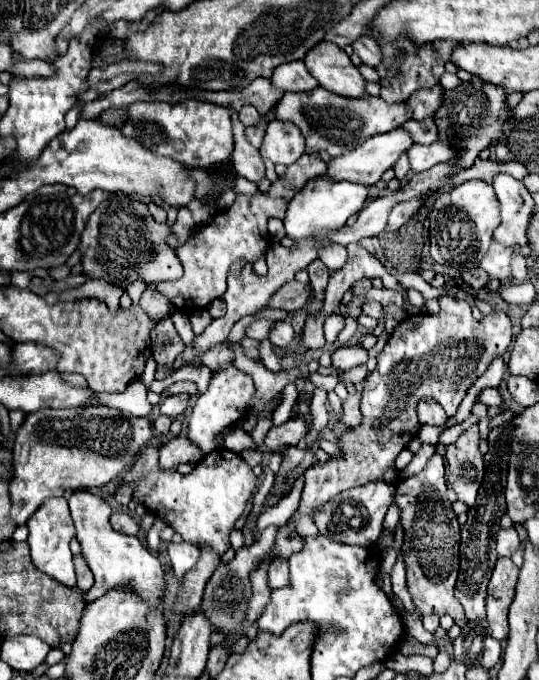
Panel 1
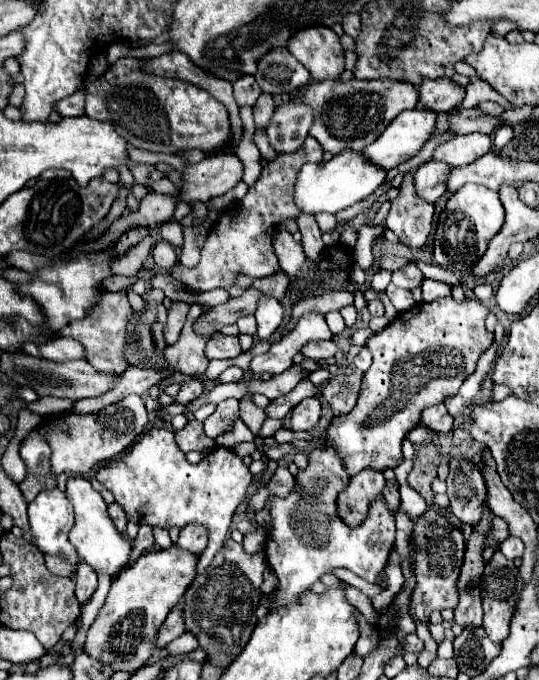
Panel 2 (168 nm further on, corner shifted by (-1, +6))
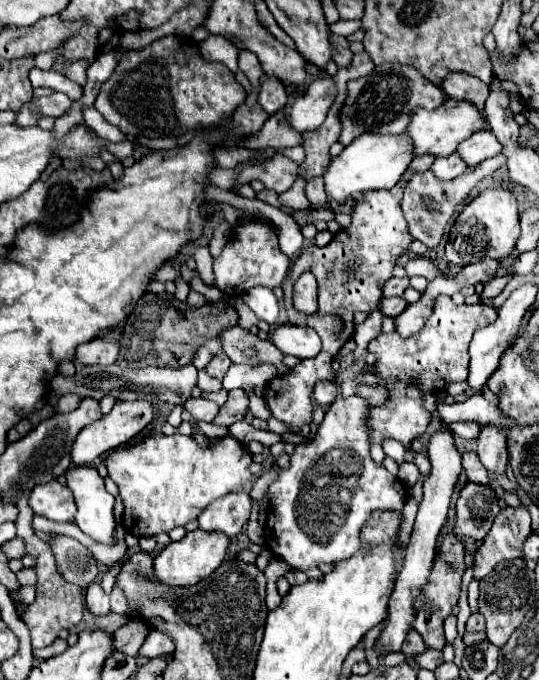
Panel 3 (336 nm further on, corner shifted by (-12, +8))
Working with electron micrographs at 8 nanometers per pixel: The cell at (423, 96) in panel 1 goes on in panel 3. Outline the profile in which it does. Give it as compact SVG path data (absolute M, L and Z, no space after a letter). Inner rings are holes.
M452 72L448 78L442 82L442 90L456 100L468 100L472 102L478 110L484 108L484 102L488 98L488 84L480 82L478 78L464 74L464 72Z

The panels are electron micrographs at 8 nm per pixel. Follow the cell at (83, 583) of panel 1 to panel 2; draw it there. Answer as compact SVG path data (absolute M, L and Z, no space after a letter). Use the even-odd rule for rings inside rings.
M81 560L79 566L77 566L75 582L77 582L77 590L75 590L77 600L81 604L85 604L97 588L97 574L95 574L93 568L89 568L89 564L85 564L85 560Z

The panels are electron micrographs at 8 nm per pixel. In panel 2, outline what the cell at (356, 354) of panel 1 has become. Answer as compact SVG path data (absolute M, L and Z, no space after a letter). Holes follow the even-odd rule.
M321 340L321 342L311 342L307 344L301 354L315 360L315 362L323 362L323 360L329 360L335 356L335 352L339 350L339 346L335 344L335 340Z

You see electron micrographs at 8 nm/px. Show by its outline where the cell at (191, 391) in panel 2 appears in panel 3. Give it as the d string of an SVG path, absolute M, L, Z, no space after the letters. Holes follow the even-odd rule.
M220 352L220 354L216 354L216 356L208 362L206 372L208 372L210 376L214 376L214 378L222 380L222 378L224 378L224 374L228 372L230 364L232 364L232 362L230 362L230 358L228 358L224 352Z

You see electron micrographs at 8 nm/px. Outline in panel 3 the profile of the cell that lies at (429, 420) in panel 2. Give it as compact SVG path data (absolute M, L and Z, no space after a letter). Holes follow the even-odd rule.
M456 422L456 424L448 424L446 428L460 438L474 440L474 438L478 438L478 432L482 426L480 426L480 422Z

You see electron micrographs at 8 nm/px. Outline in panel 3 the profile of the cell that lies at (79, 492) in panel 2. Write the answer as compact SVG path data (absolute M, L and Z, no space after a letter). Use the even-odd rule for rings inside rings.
M72 466L66 470L66 484L76 500L76 524L92 540L112 544L114 496L106 492L104 478L92 466Z

